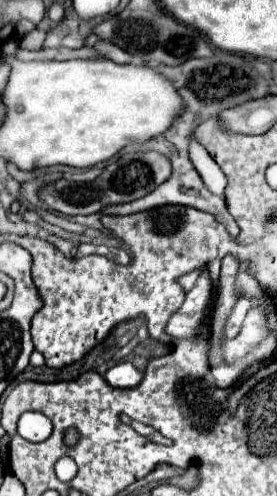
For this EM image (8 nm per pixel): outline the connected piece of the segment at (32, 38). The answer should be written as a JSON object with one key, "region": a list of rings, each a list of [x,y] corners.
{"region":[[[35,28],[33,32],[29,32],[27,36],[23,36],[19,40],[19,48],[27,48],[27,50],[39,50],[41,44],[43,44],[43,38],[45,38],[45,32],[41,32],[39,28]]]}

